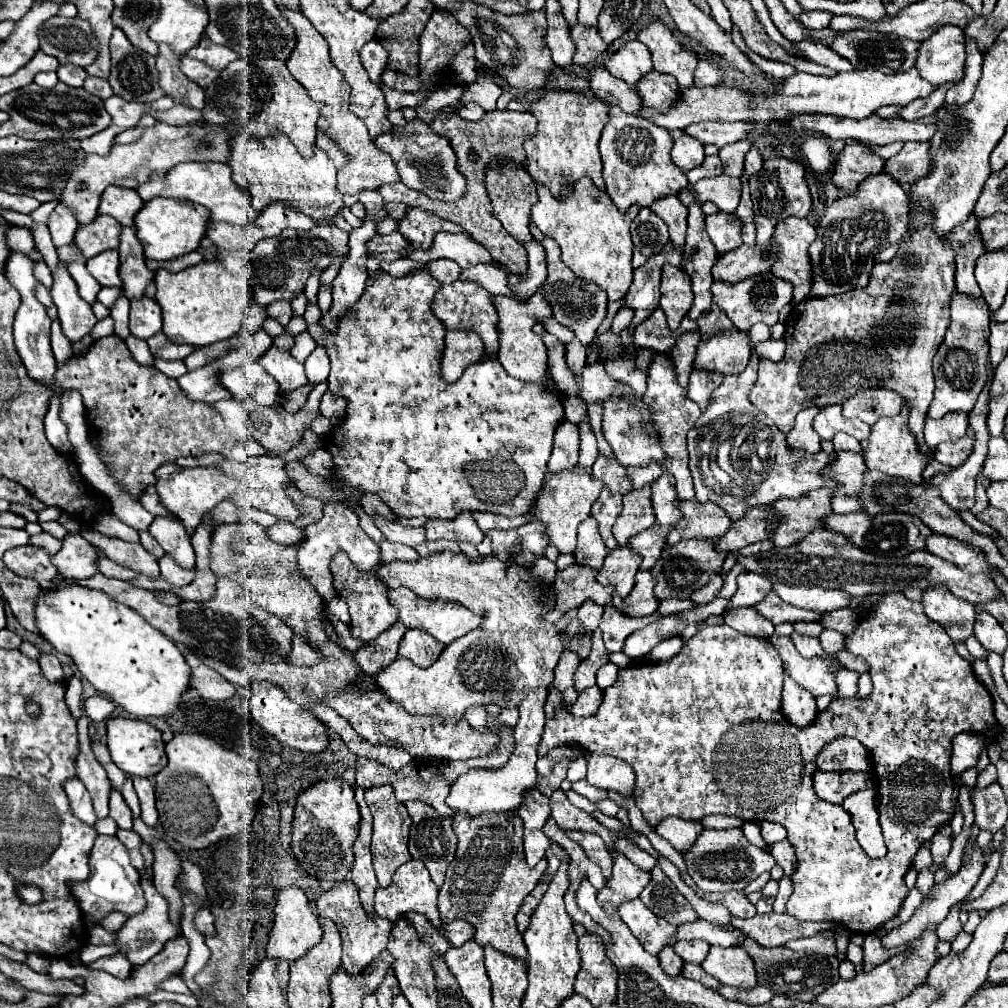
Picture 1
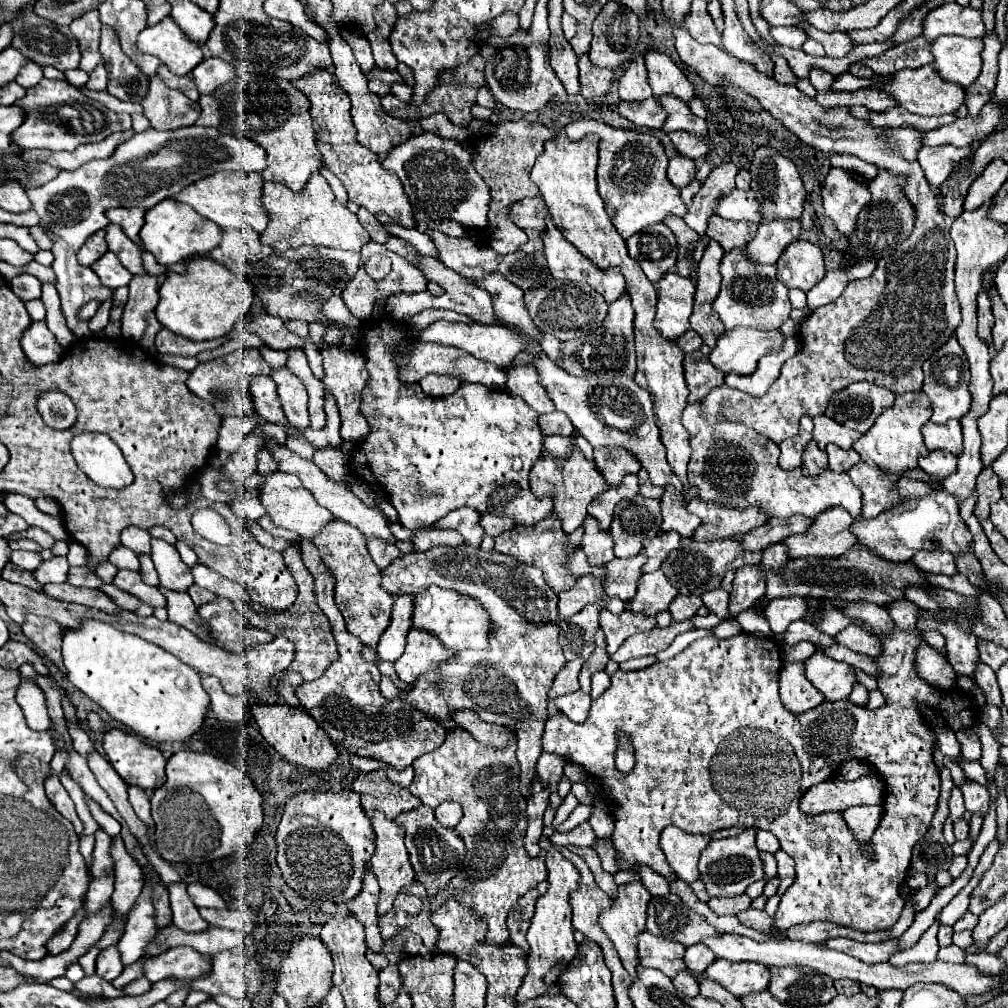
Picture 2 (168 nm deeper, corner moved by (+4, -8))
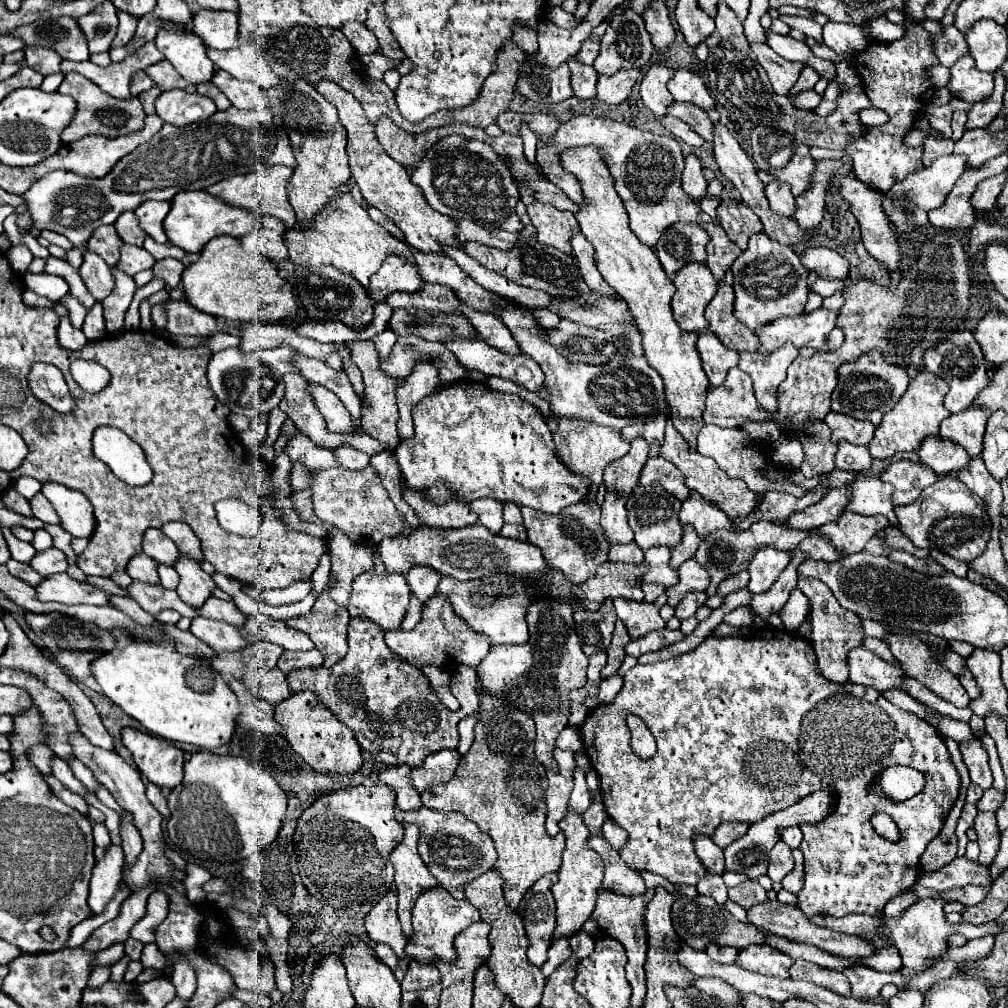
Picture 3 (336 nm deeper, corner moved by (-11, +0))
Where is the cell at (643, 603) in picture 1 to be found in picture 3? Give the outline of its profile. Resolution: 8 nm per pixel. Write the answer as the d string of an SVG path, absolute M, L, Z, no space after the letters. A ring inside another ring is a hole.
M693 558L683 562L679 568L679 582L675 586L669 586L665 588L665 594L667 594L667 604L671 608L675 608L679 604L679 600L691 592L691 590L705 590L709 586L709 574L707 570L703 570Z

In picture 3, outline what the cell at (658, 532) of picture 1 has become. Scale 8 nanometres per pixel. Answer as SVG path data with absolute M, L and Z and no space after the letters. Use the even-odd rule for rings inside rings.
M685 524L681 542L671 550L671 568L679 568L681 562L693 558L699 542L701 542L701 538L697 538L697 532L689 524Z

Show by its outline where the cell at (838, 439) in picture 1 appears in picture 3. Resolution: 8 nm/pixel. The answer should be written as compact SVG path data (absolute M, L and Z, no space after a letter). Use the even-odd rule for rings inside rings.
M839 442L839 450L835 454L835 466L839 470L847 470L847 472L863 472L867 468L871 468L871 454L867 446L855 446L855 444L847 444L847 442Z

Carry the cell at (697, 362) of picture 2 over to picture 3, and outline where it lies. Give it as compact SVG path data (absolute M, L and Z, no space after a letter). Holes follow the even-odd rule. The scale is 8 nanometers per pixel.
M709 328L699 332L697 350L703 360L703 370L711 386L721 386L725 380L725 374L739 362L739 354L727 348Z

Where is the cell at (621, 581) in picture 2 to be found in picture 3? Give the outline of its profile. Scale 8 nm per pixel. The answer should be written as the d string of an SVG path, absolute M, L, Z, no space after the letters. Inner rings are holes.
M655 546L651 550L645 552L643 564L647 564L647 574L643 574L643 582L653 582L653 584L663 584L663 586L671 586L677 582L677 572L669 566L669 558L671 558L671 548L669 546Z

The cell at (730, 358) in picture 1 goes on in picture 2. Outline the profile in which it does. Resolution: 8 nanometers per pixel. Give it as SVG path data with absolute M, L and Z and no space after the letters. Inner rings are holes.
M734 328L720 336L716 348L710 352L710 362L720 368L722 372L738 372L738 374L752 374L756 364L762 356L772 350L782 350L786 336L780 330L756 330L756 328Z

